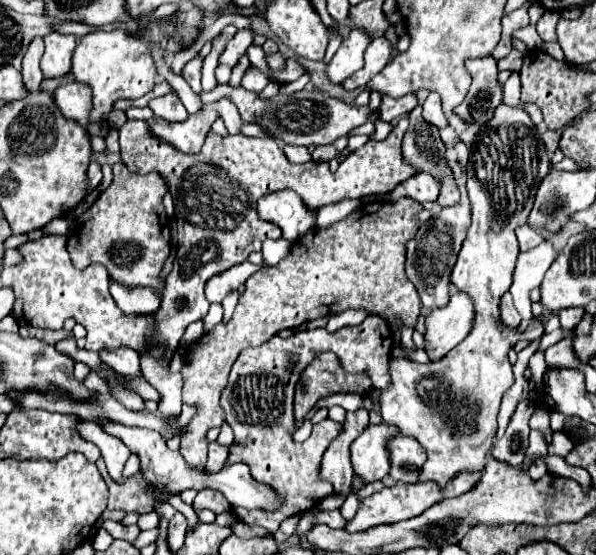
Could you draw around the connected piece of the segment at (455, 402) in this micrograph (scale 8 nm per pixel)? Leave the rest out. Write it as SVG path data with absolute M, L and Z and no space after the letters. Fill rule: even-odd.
M499 105L491 117L491 121L483 123L479 127L479 133L473 139L471 145L471 157L469 163L473 163L467 169L467 193L471 199L473 209L473 223L467 231L467 237L463 241L463 247L459 251L459 259L453 267L451 281L457 285L459 291L465 291L471 295L475 303L475 321L471 333L461 341L455 349L451 349L445 357L439 361L431 361L427 365L407 361L407 359L391 359L391 379L393 385L381 391L381 417L385 423L397 425L403 435L415 437L425 449L427 449L427 463L421 469L419 481L437 481L441 487L445 487L447 481L451 481L459 471L481 471L485 467L485 457L493 447L493 439L497 433L497 415L503 393L515 383L512 365L509 361L509 347L513 347L519 339L533 339L543 335L543 327L549 321L551 313L534 317L532 323L524 332L515 335L513 329L505 327L501 323L500 300L501 295L511 287L511 277L515 269L515 261L519 255L519 243L515 229L523 223L527 223L527 217L533 209L533 197L543 181L543 177L551 169L551 161L547 157L545 143L533 125L531 117L523 109L513 109L507 105ZM479 163L491 163L493 169L487 169L487 177L477 177L477 165ZM421 375L433 375L439 377L439 385L423 385Z

